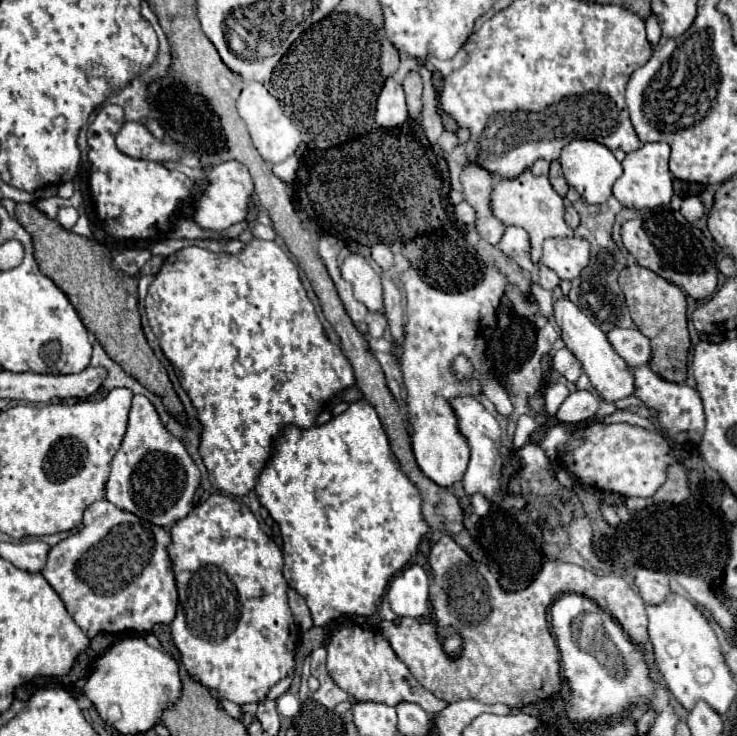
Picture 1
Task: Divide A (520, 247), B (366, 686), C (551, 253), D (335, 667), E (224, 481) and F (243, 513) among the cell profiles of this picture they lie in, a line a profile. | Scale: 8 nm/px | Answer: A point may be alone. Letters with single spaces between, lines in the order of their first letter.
A
B D
C
E
F

